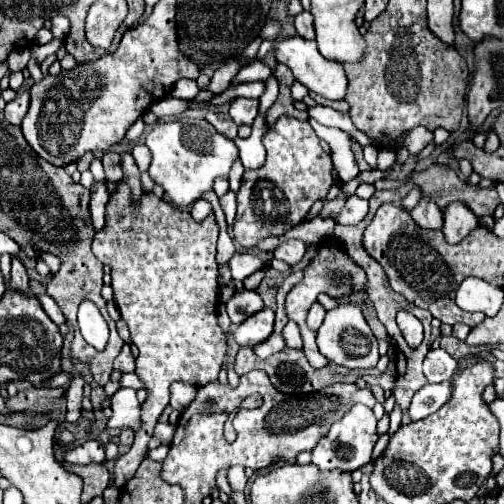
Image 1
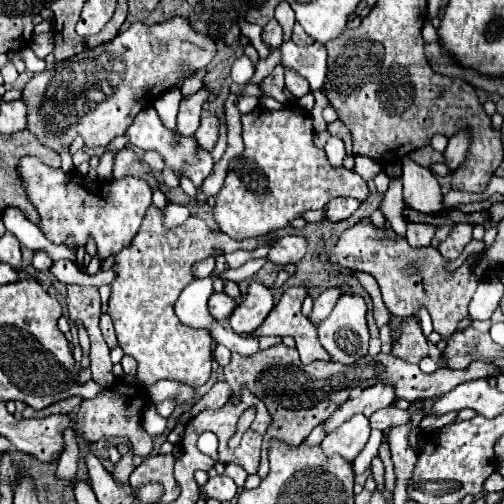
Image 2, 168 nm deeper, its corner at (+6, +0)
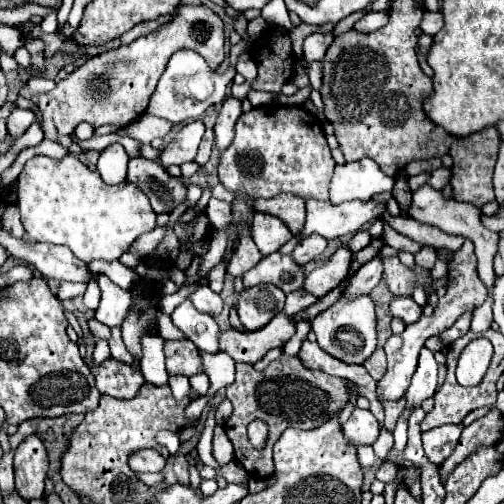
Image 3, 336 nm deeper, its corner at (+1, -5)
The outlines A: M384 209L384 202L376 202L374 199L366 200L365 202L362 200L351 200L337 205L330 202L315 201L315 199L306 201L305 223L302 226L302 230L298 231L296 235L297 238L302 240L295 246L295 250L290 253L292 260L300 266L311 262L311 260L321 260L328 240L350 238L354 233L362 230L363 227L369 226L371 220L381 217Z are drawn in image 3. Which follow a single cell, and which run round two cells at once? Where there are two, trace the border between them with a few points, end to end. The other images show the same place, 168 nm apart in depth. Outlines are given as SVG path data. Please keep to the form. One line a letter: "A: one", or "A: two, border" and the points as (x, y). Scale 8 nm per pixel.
A: two, border (302, 239), (313, 233), (319, 233), (327, 241)

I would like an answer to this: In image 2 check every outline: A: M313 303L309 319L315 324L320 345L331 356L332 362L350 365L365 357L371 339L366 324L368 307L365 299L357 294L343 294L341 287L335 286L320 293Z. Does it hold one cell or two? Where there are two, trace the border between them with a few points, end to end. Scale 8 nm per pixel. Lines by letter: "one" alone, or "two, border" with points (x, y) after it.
A: two, border (343, 294), (335, 302), (329, 313), (319, 323), (315, 324)

